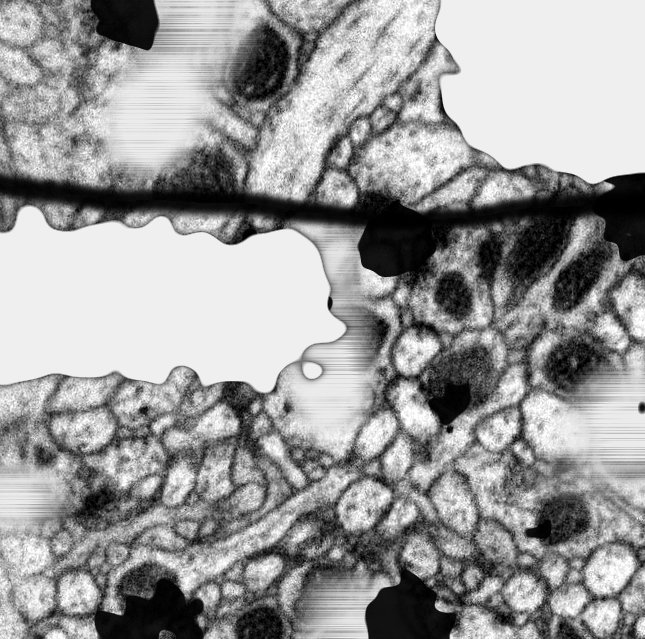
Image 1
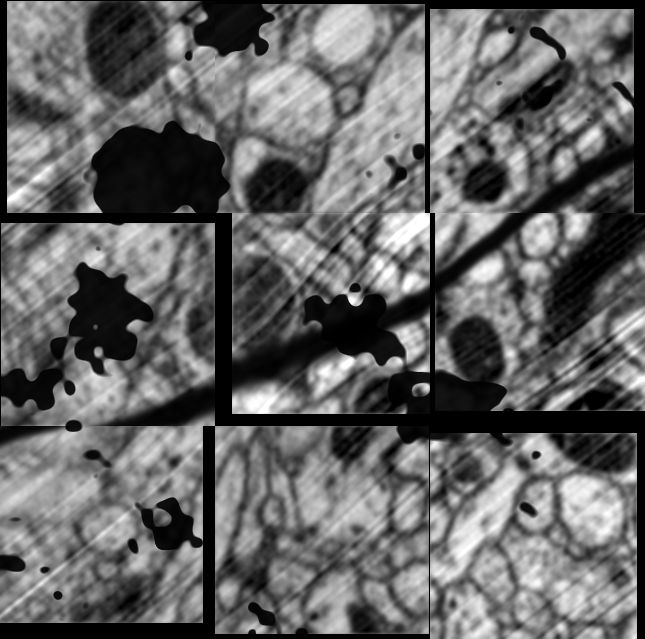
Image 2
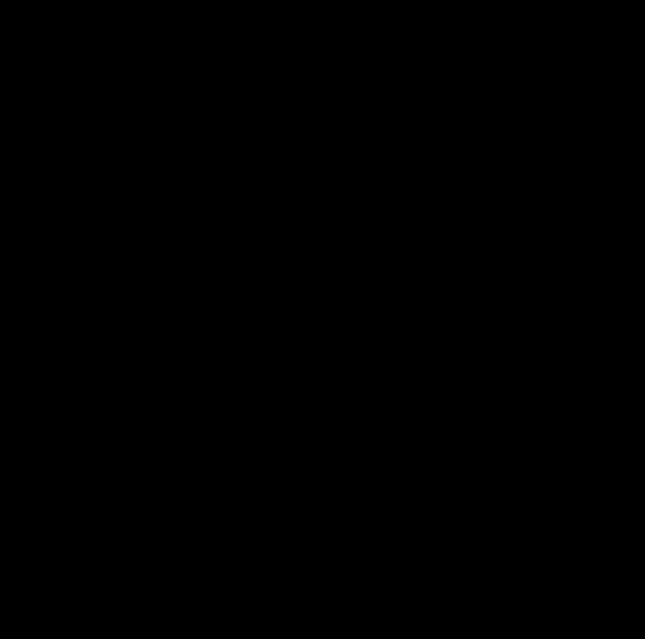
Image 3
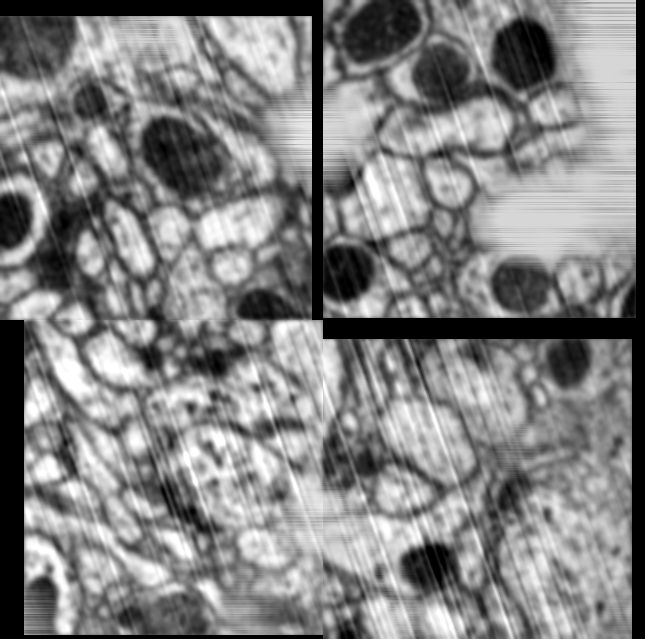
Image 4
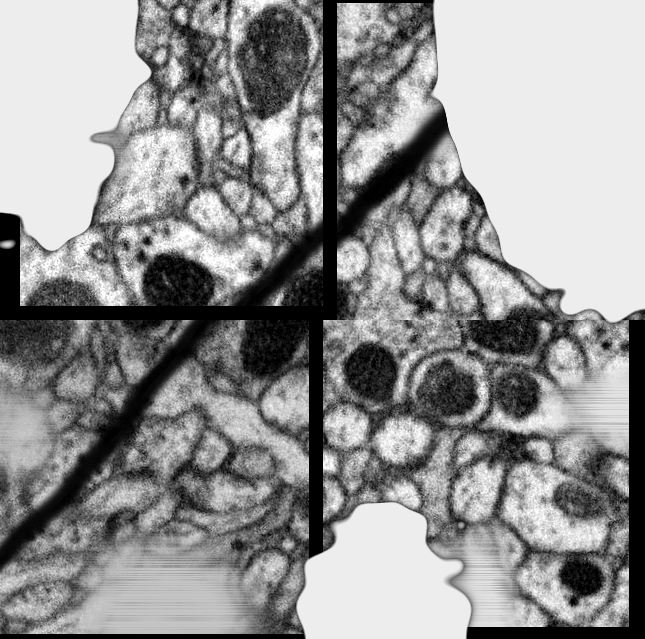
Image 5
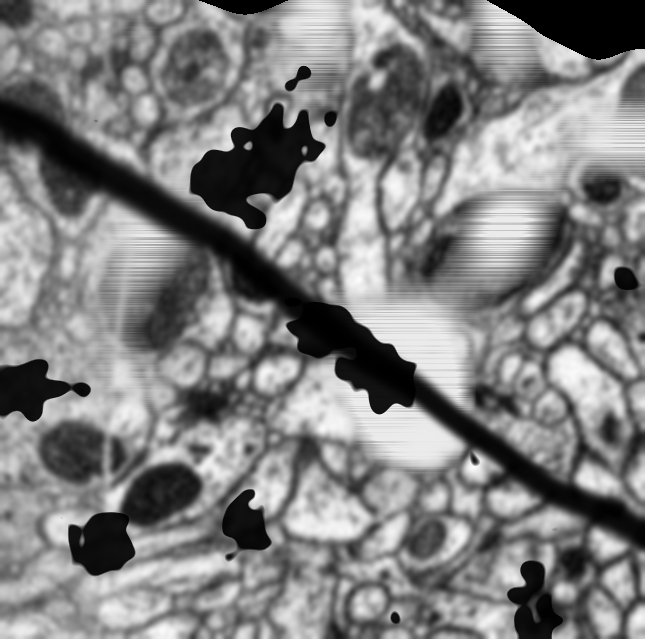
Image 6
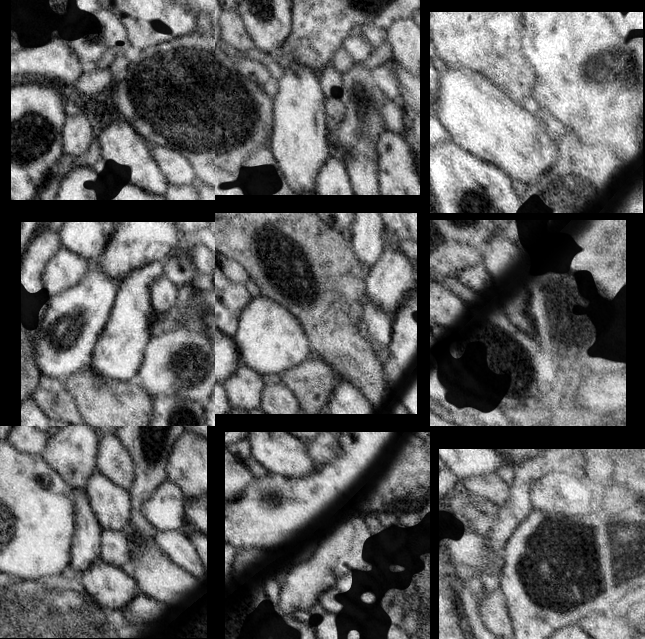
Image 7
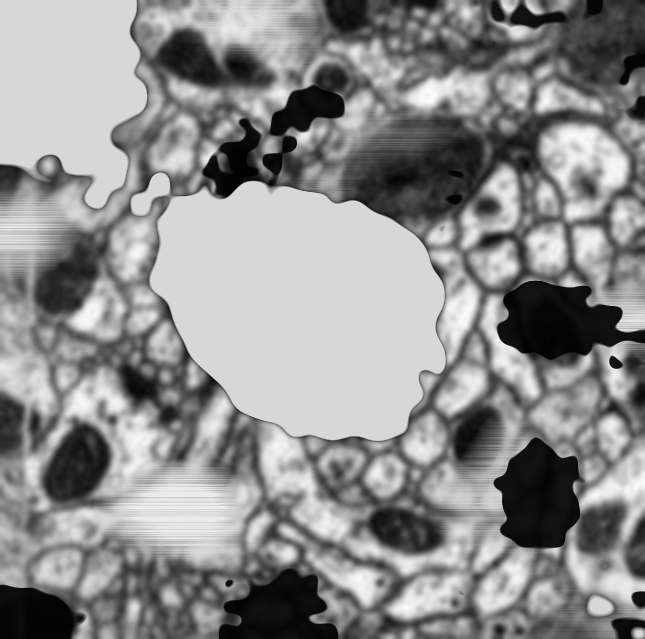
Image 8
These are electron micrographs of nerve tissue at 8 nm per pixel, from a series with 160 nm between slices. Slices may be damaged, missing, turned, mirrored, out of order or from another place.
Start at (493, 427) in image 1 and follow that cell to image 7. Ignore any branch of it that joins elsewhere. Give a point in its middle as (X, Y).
(112, 461)

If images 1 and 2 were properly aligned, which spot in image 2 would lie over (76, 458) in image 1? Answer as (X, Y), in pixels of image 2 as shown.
(109, 555)

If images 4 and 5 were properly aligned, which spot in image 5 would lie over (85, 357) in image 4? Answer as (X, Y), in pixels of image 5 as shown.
(194, 383)

